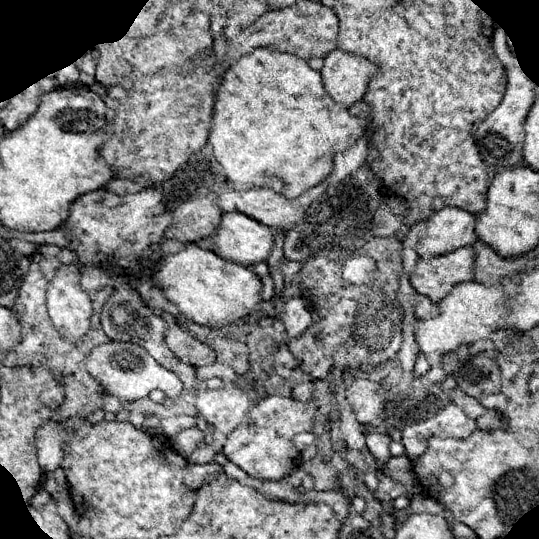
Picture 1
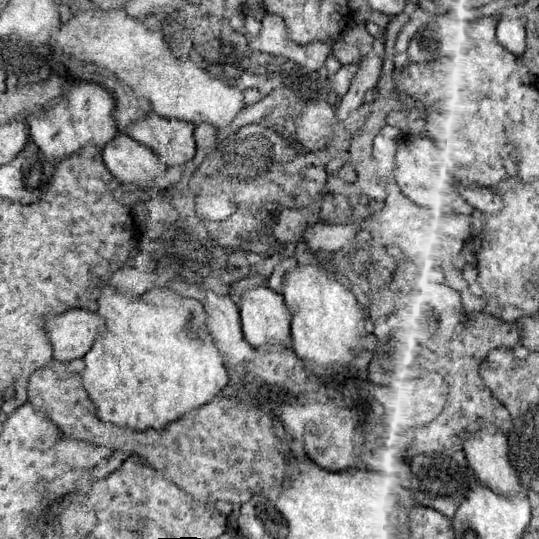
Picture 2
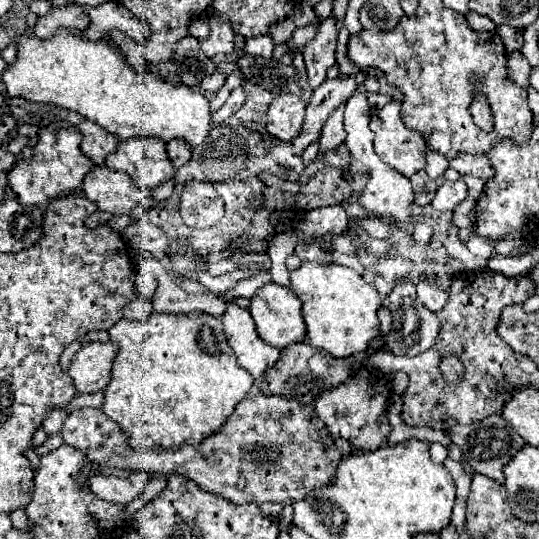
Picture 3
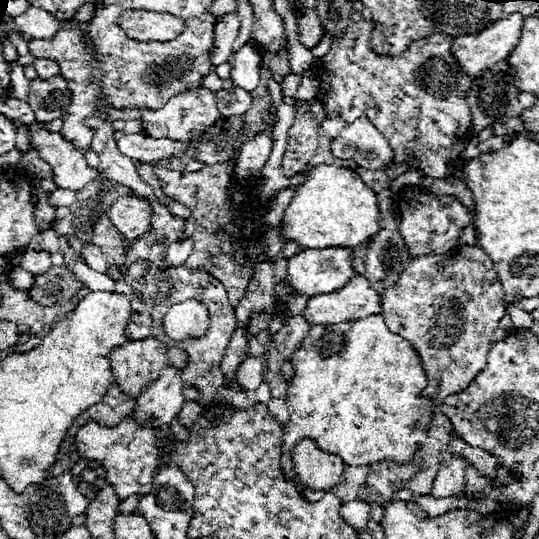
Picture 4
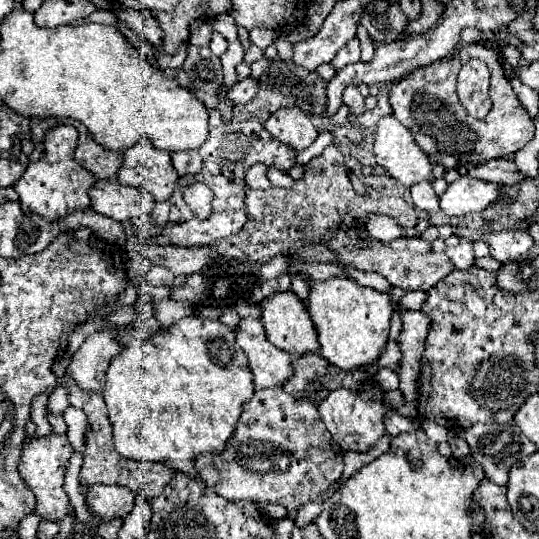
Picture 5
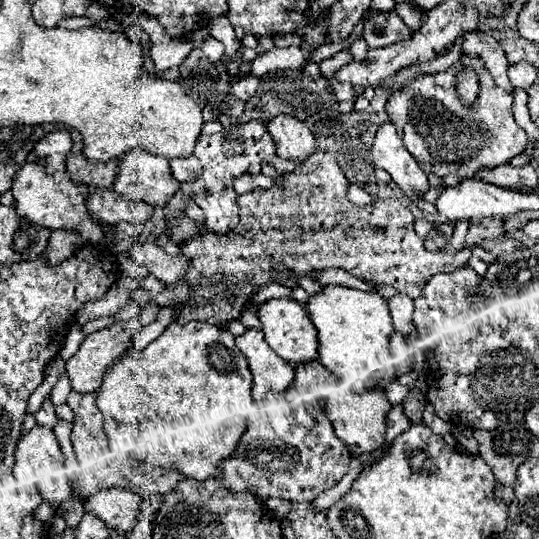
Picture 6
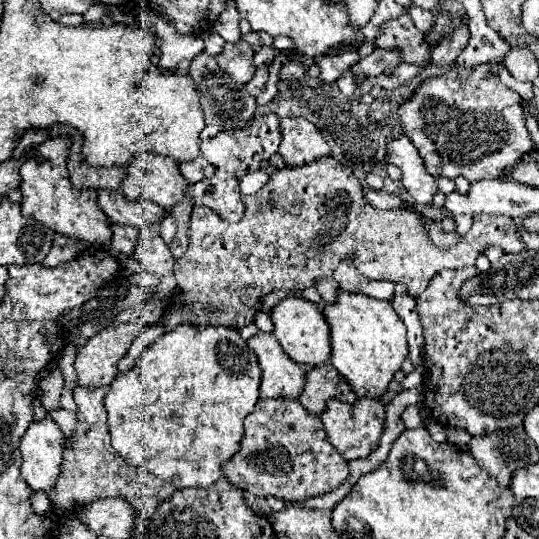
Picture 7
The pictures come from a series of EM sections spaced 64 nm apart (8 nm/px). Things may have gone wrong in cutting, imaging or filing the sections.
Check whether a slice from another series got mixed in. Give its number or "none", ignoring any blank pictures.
none

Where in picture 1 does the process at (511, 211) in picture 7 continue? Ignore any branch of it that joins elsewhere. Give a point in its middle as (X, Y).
(189, 439)

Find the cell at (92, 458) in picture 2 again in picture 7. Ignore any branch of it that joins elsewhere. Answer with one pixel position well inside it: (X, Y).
(113, 518)

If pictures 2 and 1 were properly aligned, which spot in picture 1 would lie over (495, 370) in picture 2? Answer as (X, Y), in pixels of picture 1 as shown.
(47, 382)

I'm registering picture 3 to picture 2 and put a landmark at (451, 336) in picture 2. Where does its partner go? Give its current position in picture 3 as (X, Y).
(462, 302)

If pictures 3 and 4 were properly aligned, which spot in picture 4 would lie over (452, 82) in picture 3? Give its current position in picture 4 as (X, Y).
(133, 46)

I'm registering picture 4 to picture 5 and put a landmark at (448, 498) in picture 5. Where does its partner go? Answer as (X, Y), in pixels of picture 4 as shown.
(535, 153)

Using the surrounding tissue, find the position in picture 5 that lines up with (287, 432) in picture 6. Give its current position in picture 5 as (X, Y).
(281, 434)

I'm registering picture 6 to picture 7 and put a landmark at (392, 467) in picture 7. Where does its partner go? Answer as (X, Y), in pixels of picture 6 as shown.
(398, 465)

